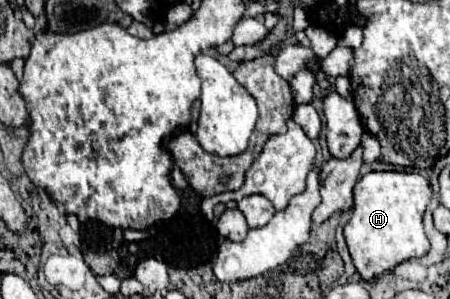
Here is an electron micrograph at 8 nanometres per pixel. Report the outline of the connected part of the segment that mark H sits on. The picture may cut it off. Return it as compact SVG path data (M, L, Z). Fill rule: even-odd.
M370 171L356 183L354 211L344 227L344 237L356 271L364 279L392 271L402 261L428 253L430 243L424 233L422 217L430 197L432 187L428 179L416 171Z

